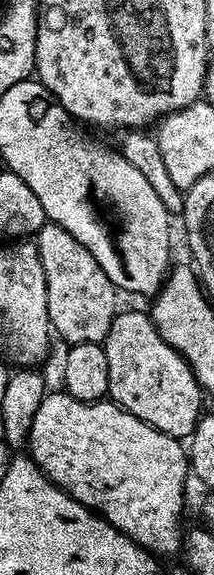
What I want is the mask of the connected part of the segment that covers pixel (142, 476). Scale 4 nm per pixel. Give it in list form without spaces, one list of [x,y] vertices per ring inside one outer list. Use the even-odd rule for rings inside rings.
[[[66,391],[48,392],[31,421],[29,456],[53,485],[58,485],[86,509],[99,514],[114,529],[136,541],[152,555],[180,552],[185,537],[183,525],[183,484],[189,481],[189,453],[184,442],[170,437],[137,419],[114,401],[78,401]]]

